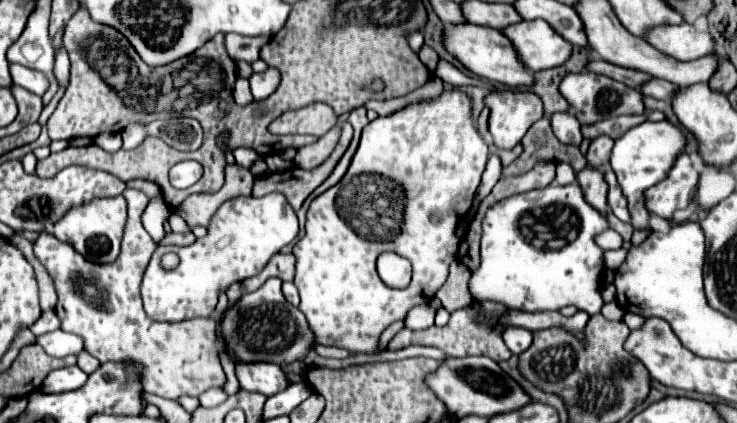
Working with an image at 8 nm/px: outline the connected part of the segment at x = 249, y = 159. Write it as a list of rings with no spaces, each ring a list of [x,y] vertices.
[[[244,147],[235,149],[232,153],[235,157],[236,163],[247,169],[250,169],[257,159],[263,158],[263,156],[257,154],[254,150]]]

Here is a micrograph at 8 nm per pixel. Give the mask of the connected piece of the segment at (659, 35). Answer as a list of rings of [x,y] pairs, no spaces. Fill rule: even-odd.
[[[688,23],[656,27],[646,35],[646,41],[678,61],[694,61],[714,53],[714,37],[708,31],[696,31]]]

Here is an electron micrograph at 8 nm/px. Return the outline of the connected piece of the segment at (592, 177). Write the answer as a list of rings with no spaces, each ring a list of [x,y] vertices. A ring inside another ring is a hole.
[[[586,165],[580,173],[578,173],[578,183],[584,191],[586,201],[598,209],[600,213],[606,213],[606,191],[608,191],[608,183],[604,181],[604,171],[600,169],[592,169],[590,165]]]

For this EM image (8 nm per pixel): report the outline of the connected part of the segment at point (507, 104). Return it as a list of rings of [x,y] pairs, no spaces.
[[[490,93],[486,97],[486,105],[490,107],[488,129],[498,149],[512,149],[518,145],[530,125],[544,115],[542,101],[534,93]]]

